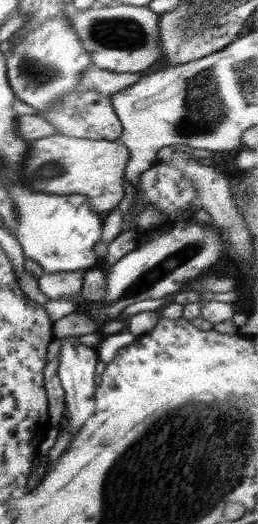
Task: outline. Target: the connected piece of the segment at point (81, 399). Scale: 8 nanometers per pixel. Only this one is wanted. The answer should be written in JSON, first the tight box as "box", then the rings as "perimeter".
{"box":[57,336,98,435],"perimeter":[[[79,336],[77,337],[65,337],[61,339],[57,337],[57,340],[61,342],[61,351],[59,351],[59,368],[58,368],[58,378],[60,380],[61,387],[64,391],[64,399],[66,402],[66,411],[68,412],[68,431],[72,435],[82,428],[83,423],[93,414],[95,410],[95,365],[98,361],[98,352],[93,348],[79,343]]]}

